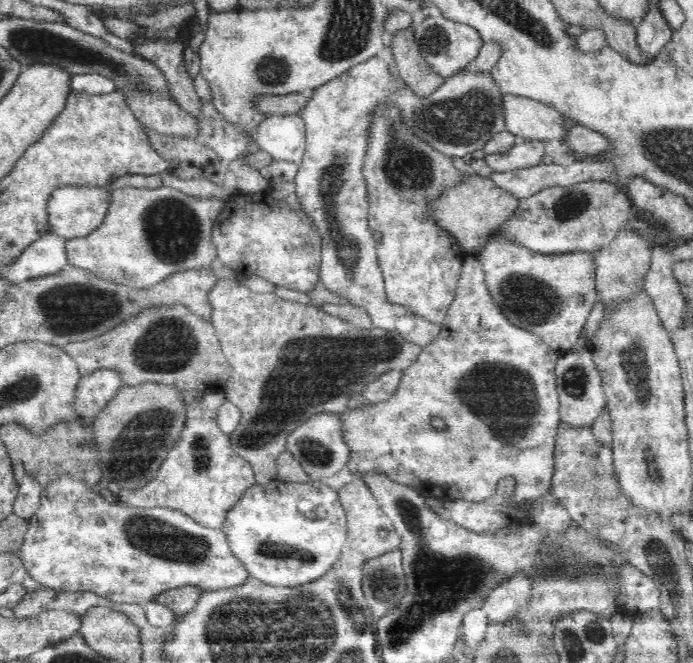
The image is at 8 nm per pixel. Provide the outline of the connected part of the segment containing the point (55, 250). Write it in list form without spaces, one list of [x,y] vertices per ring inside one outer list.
[[[48,232],[24,249],[20,258],[5,272],[11,284],[56,275],[68,264],[66,239]]]

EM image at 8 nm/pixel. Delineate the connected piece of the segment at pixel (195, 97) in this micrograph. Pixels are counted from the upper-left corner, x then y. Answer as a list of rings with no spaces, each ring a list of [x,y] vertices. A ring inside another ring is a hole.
[[[137,36],[132,43],[136,55],[154,61],[158,65],[158,70],[166,75],[174,101],[182,110],[189,112],[195,118],[199,131],[202,98],[196,92],[194,81],[190,78],[183,61],[183,52],[188,46],[188,41],[178,38],[168,45],[157,39]]]

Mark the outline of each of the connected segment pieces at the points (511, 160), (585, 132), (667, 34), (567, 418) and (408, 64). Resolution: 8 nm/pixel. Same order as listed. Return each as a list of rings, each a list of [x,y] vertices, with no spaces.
[[[520,140],[507,152],[486,155],[484,160],[494,171],[509,172],[541,164],[546,153],[546,142]]]
[[[573,124],[573,127],[567,130],[564,141],[568,147],[567,154],[578,159],[602,154],[610,148],[610,141],[604,135],[581,124]]]
[[[655,6],[648,10],[648,14],[636,24],[636,27],[638,48],[646,58],[652,61],[668,44],[674,31],[664,18],[662,11]]]
[[[589,346],[582,348],[572,347],[569,351],[559,353],[555,364],[555,377],[557,393],[559,394],[559,414],[561,422],[575,427],[592,426],[604,412],[607,406],[607,398],[600,371],[596,368]]]
[[[415,29],[397,30],[393,34],[392,48],[396,70],[402,81],[418,96],[428,96],[444,84],[445,78],[438,74],[421,55],[418,43],[414,40]]]

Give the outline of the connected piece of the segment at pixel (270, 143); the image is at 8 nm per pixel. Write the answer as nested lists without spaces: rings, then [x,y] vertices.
[[[299,114],[269,115],[255,128],[257,132],[256,144],[258,148],[268,152],[275,161],[292,162],[300,165],[303,160],[306,146],[306,127]]]

